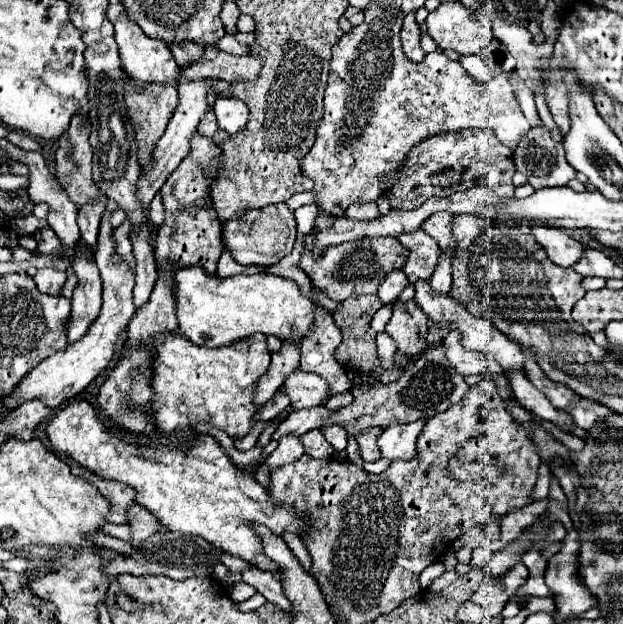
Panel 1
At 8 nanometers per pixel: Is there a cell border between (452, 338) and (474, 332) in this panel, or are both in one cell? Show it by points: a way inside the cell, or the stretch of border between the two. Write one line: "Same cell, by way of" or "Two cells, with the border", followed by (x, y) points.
Two cells, with the border (450, 330), (456, 330), (459, 333), (460, 343), (464, 349), (482, 352), (487, 358), (497, 361), (504, 371)

